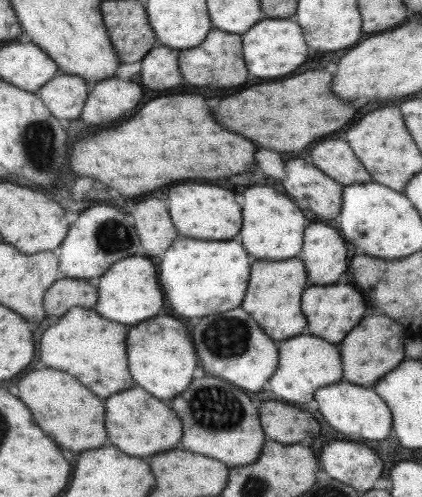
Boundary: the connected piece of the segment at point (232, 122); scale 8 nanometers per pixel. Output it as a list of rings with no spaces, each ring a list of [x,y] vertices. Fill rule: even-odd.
[[[307,70],[281,82],[255,84],[235,96],[223,98],[213,108],[213,116],[219,124],[225,122],[227,130],[247,136],[261,148],[277,152],[303,150],[307,144],[343,128],[357,114],[349,102],[331,94],[331,78],[325,70]]]

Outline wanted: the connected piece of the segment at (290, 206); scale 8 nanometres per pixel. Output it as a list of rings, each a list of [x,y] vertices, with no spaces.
[[[251,186],[243,192],[245,204],[243,204],[243,224],[239,234],[235,236],[235,242],[241,242],[241,246],[247,250],[247,254],[251,254],[253,258],[267,258],[267,260],[287,260],[299,254],[301,250],[301,236],[303,236],[303,228],[309,224],[309,220],[301,214],[301,210],[283,194],[279,194],[277,190],[273,190],[271,186]]]

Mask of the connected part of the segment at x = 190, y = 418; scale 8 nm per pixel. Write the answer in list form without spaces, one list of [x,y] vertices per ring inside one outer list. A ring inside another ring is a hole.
[[[195,378],[185,392],[171,400],[171,408],[183,422],[181,446],[189,452],[203,454],[229,467],[235,467],[251,464],[263,448],[265,436],[261,432],[257,410],[251,406],[249,396],[221,378]]]

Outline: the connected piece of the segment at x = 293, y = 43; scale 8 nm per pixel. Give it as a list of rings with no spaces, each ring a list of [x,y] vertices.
[[[275,18],[259,20],[241,38],[243,38],[243,58],[247,64],[247,70],[251,76],[257,76],[257,78],[287,76],[297,66],[301,66],[307,56],[307,46],[305,46],[303,34],[299,30],[299,26],[289,20],[275,20]]]

